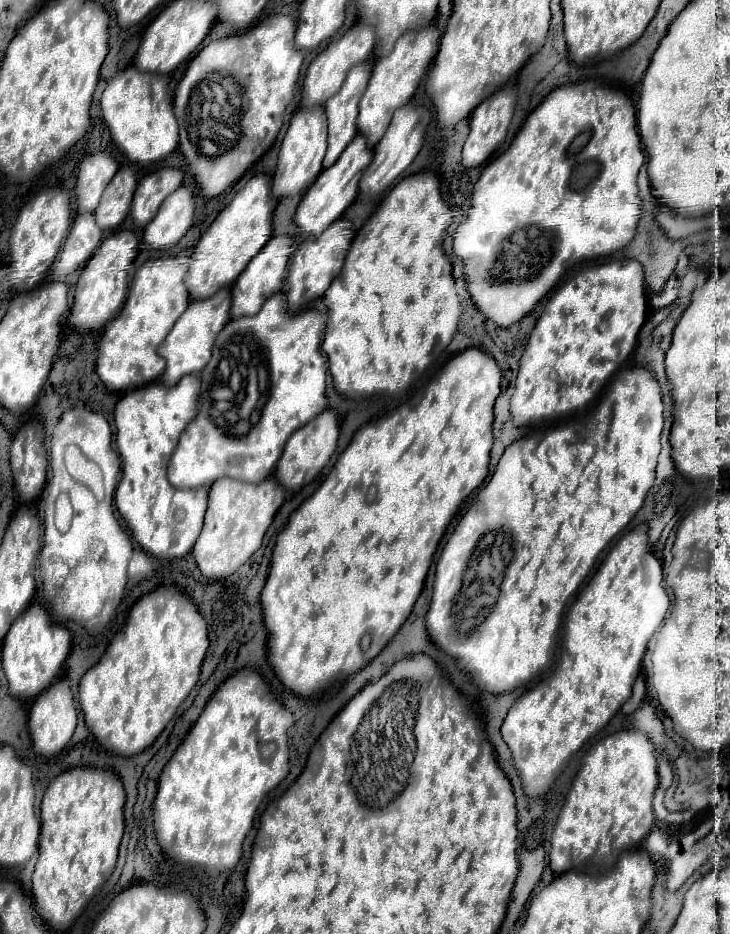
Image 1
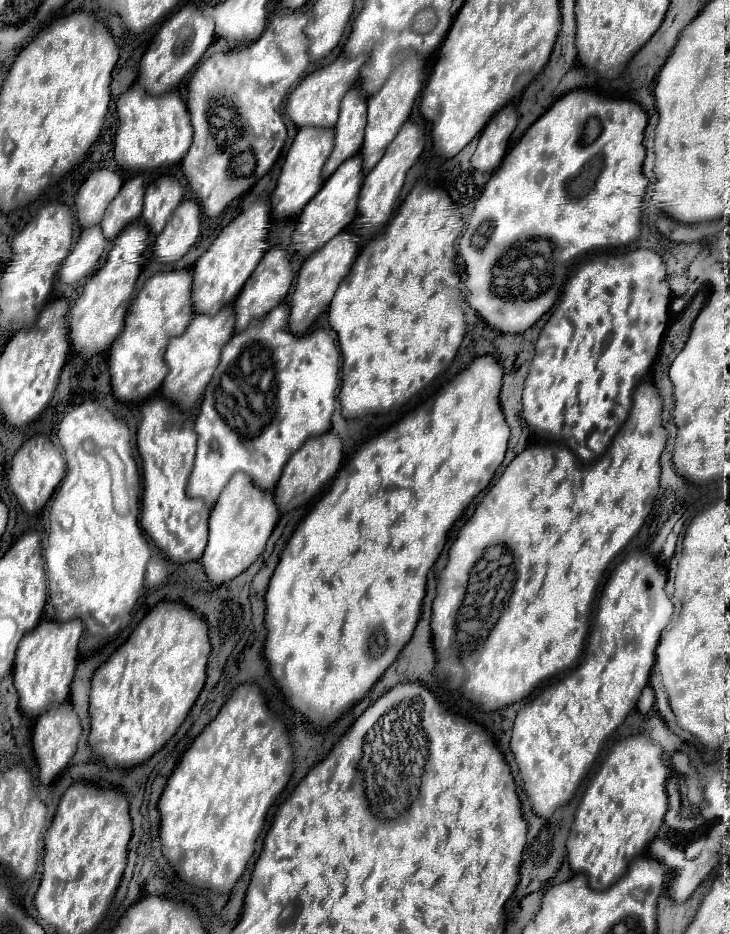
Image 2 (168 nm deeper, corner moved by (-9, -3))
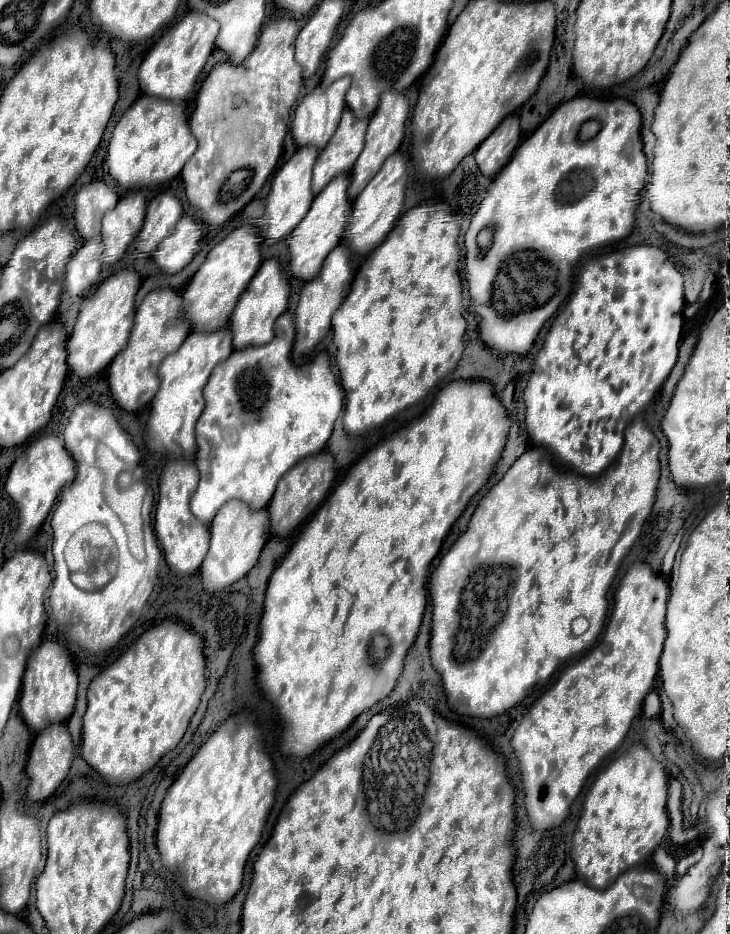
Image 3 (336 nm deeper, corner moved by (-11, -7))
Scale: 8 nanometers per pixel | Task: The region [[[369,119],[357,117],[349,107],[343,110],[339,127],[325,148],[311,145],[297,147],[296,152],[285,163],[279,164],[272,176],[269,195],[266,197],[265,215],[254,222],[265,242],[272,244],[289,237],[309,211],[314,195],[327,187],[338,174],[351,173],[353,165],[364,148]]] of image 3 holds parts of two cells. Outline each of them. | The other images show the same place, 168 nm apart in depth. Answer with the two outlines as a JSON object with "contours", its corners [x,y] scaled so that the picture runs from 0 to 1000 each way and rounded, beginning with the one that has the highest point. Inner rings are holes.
{"contours":[[[[478,115],[470,118],[464,136],[448,156],[440,160],[427,185],[429,209],[448,200],[463,186],[481,185],[499,158],[505,127],[489,125]]],[[[426,155],[407,157],[405,163],[390,175],[382,176],[373,188],[368,209],[364,211],[363,230],[348,238],[363,259],[373,261],[396,254],[415,236],[429,216],[427,185],[440,160]]]]}

